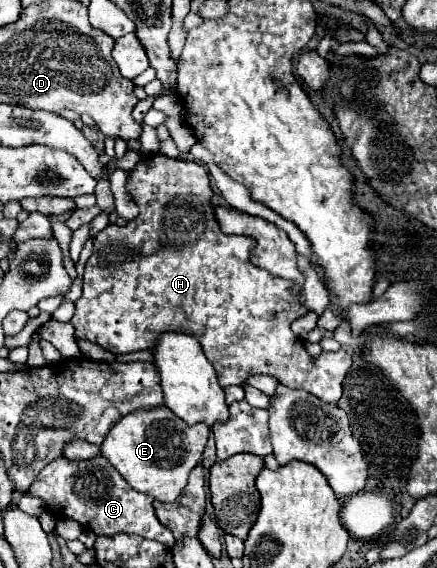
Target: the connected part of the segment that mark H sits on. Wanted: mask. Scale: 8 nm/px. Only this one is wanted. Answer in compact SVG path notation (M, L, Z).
M153 155L141 159L127 177L127 191L139 207L139 217L123 227L107 225L95 237L95 249L85 265L83 295L77 299L73 315L73 327L77 339L87 339L103 349L121 355L143 349L153 349L159 335L165 331L177 331L193 335L211 365L217 371L219 385L245 385L249 375L265 373L291 389L305 389L325 403L337 403L341 399L341 385L351 367L351 355L341 349L337 353L321 353L315 361L305 347L297 347L297 337L291 331L291 323L305 315L305 299L299 293L289 291L291 283L279 279L265 269L249 263L249 239L243 235L227 237L219 231L213 209L205 203L201 209L191 205L189 197L171 197L171 189L191 189L193 169L201 165L193 161L179 161L165 155Z

